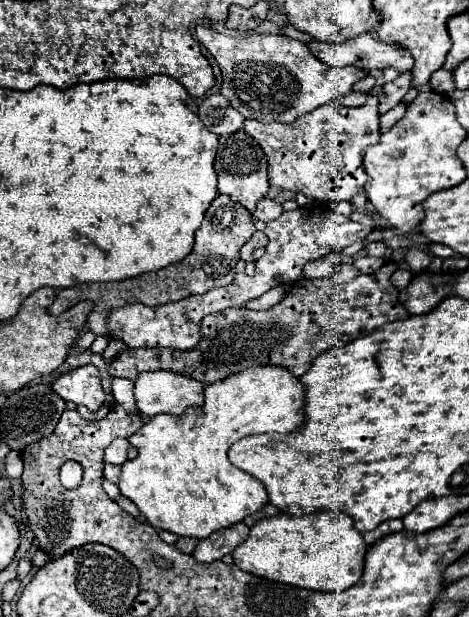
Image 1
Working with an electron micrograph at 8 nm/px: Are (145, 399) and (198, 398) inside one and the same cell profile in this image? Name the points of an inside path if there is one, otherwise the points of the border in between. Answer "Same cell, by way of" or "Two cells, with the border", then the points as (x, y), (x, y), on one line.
Same cell, by way of (150, 390)

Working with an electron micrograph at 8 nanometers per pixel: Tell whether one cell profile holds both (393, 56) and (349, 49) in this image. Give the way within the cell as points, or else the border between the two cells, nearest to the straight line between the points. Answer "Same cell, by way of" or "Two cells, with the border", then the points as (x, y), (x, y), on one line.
Same cell, by way of (371, 52)

